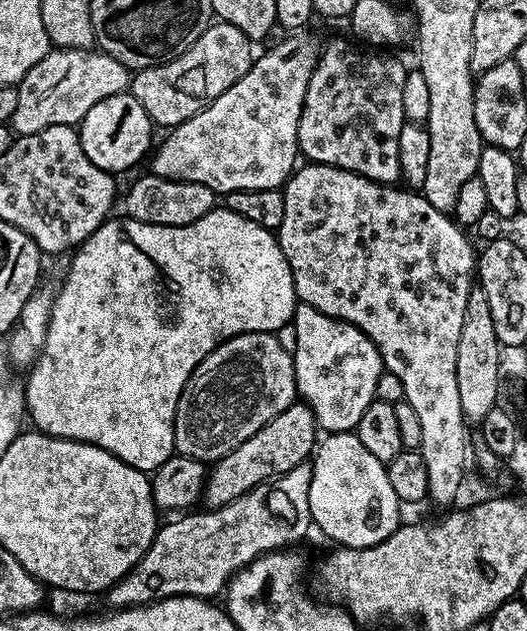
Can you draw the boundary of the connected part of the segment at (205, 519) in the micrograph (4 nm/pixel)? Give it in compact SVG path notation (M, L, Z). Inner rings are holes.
M309 462L296 465L296 469L288 469L288 473L277 475L267 483L256 485L248 493L241 495L226 507L202 509L199 515L182 513L171 523L163 522L154 534L152 545L148 545L148 553L140 557L131 571L119 583L113 583L105 592L104 599L114 609L123 607L141 607L144 603L154 603L157 599L167 599L177 595L196 595L214 597L214 594L225 592L230 578L244 565L248 565L256 557L266 555L270 551L293 548L312 527L309 513L309 485L312 483L313 469Z

